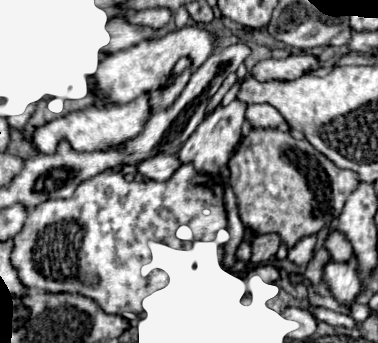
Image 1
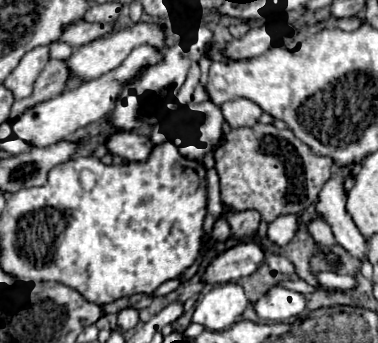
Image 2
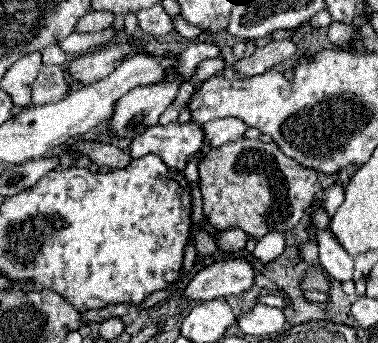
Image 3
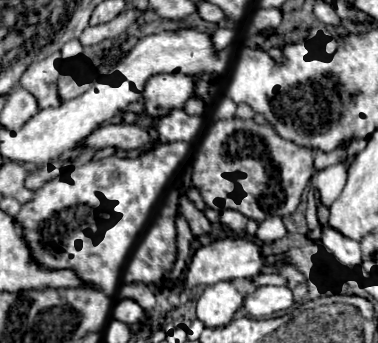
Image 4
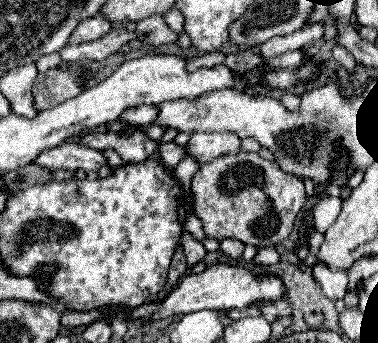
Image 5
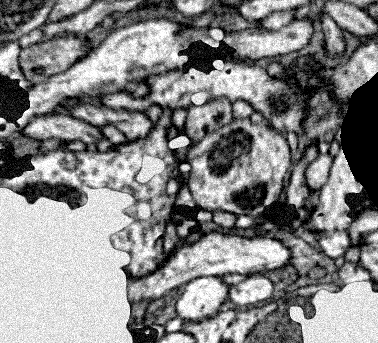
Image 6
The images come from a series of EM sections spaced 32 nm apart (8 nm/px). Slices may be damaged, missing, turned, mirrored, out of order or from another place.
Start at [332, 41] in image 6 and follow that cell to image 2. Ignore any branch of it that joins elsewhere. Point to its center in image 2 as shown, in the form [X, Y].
[344, 7]

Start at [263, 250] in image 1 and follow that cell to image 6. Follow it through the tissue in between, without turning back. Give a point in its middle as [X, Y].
[225, 220]

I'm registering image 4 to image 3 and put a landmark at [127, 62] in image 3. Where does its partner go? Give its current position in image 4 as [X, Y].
[141, 47]

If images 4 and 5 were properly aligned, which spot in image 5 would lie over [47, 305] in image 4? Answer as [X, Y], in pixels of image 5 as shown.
[1, 315]

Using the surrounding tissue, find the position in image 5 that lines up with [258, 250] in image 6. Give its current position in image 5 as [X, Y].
[261, 284]

